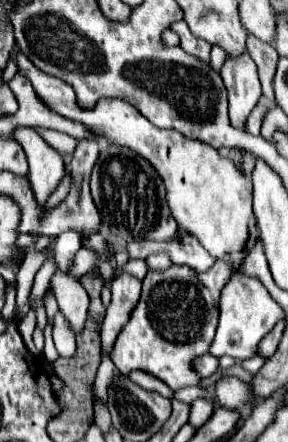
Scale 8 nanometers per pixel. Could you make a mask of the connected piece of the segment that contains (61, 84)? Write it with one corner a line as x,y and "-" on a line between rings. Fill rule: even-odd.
23,53
17,55
17,65
33,83
37,97
57,115
81,121
95,137
103,137
113,145
129,147
145,157
165,183
167,203
179,227
195,235
215,259
227,259
231,263
243,259
245,251
251,249
257,239
255,215
251,209
251,181
235,169
231,159
219,157
213,147
187,139
177,131
153,127
151,121
145,121
145,117
133,109
133,105
121,99
101,99
93,109
81,109
71,85
53,75
41,73

